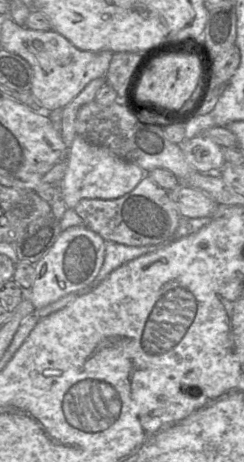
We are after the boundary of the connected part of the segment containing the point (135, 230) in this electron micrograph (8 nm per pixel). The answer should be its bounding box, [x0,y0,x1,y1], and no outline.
[74,174,181,246]

